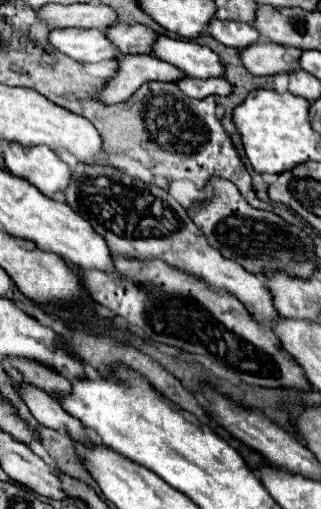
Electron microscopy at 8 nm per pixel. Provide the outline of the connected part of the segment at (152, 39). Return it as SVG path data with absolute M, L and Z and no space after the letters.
M116 23L116 27L112 27L106 35L124 55L150 55L158 37L150 27L120 23Z

